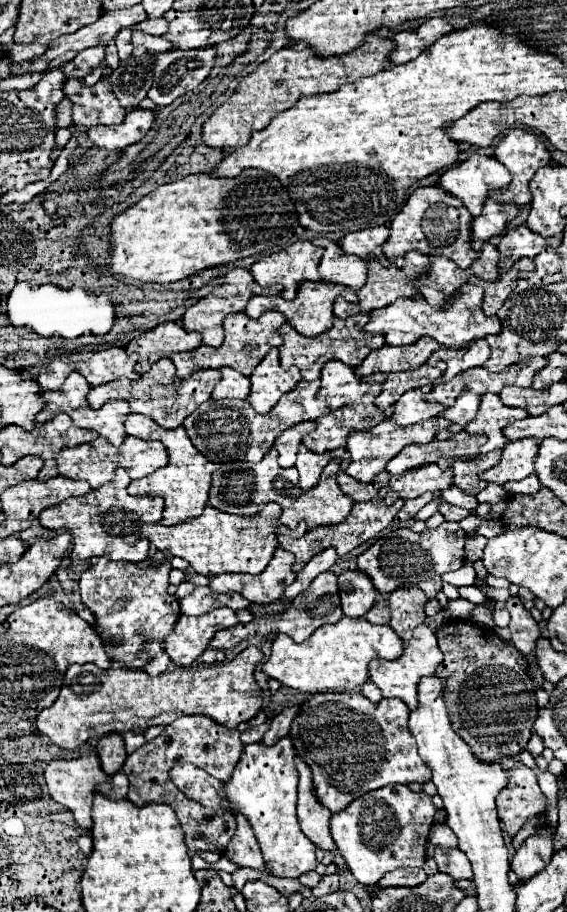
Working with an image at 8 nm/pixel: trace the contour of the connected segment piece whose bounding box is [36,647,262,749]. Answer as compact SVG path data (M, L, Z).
M246 647L242 653L238 653L232 661L224 663L214 663L206 667L198 667L196 671L192 669L174 669L158 675L158 683L146 673L146 671L130 671L130 669L98 669L92 663L84 665L70 665L64 683L60 689L58 699L42 709L36 717L36 727L42 735L48 735L52 743L56 743L62 749L76 749L78 745L86 743L92 737L102 737L106 733L124 733L124 731L134 731L134 733L144 733L152 725L168 725L180 715L208 715L214 721L226 725L226 727L236 727L242 721L250 721L262 707L262 697L260 697L260 687L254 681L254 669L262 661L262 651L258 647Z

